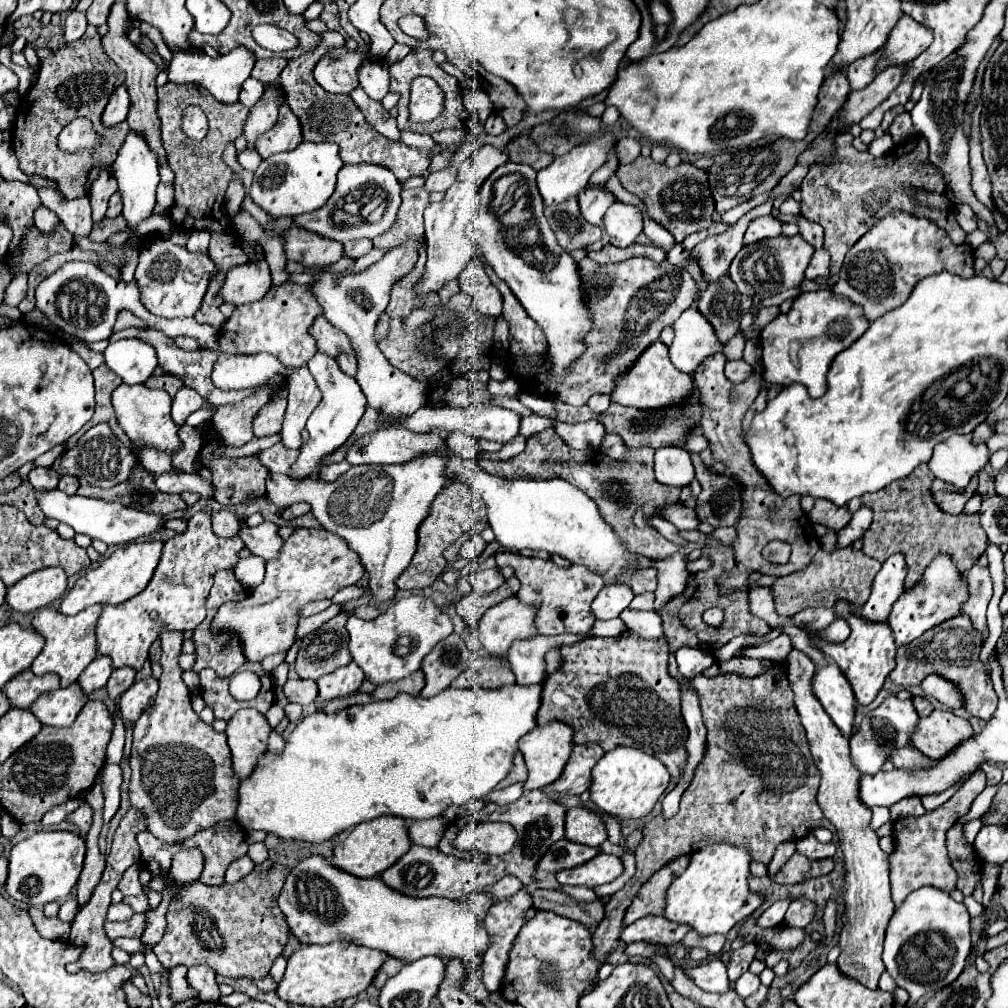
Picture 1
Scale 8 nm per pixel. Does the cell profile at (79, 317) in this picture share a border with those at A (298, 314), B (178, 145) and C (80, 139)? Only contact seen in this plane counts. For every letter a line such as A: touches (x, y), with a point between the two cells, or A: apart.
A: touches (217, 341)
B: touches (206, 323)
C: apart

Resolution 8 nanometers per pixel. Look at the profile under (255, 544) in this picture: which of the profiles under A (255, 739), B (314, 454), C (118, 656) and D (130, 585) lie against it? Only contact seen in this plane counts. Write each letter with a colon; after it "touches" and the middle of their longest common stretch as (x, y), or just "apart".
A: apart
B: apart
C: touches (241, 540)
D: apart

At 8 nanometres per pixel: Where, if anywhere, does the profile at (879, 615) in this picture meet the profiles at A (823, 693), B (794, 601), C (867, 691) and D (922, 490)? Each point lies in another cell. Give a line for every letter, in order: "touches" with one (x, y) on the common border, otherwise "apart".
A: apart
B: touches (871, 587)
C: touches (868, 620)
D: touches (905, 564)

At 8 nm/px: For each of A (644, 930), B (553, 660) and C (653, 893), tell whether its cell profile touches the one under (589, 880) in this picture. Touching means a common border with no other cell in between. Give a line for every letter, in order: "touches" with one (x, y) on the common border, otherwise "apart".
A: apart
B: apart
C: apart

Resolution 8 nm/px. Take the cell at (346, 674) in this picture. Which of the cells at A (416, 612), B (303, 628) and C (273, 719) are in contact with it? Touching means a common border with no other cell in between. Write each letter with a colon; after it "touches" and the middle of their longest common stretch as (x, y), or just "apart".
A: touches (360, 668)
B: apart
C: apart

